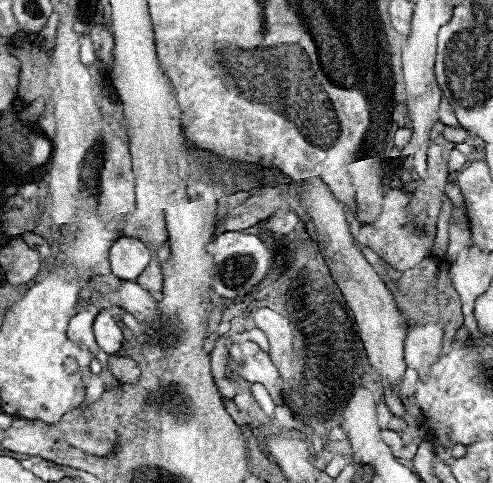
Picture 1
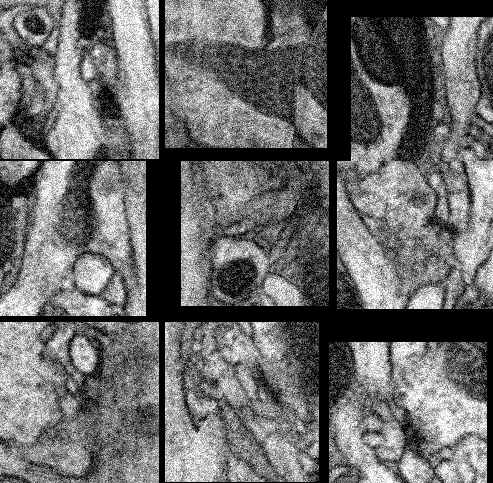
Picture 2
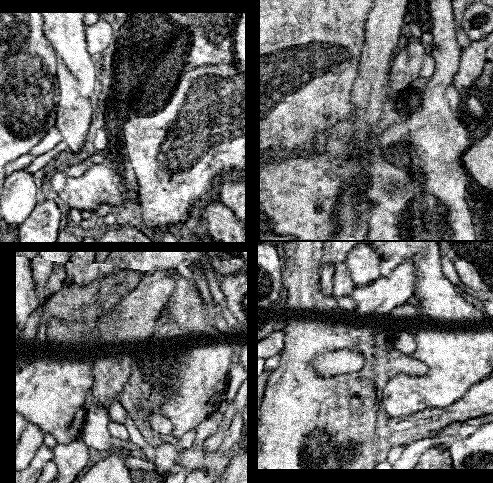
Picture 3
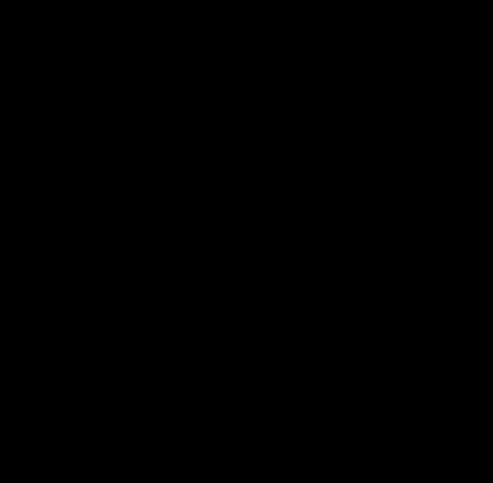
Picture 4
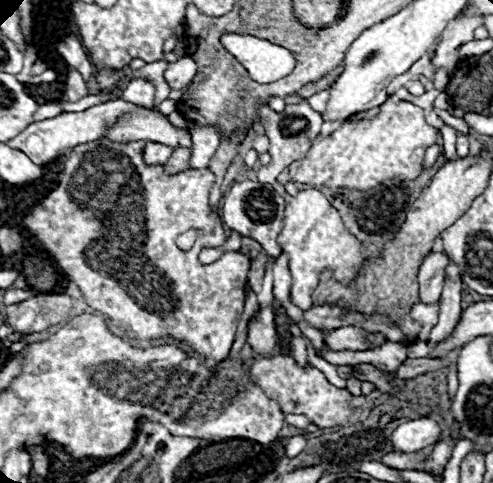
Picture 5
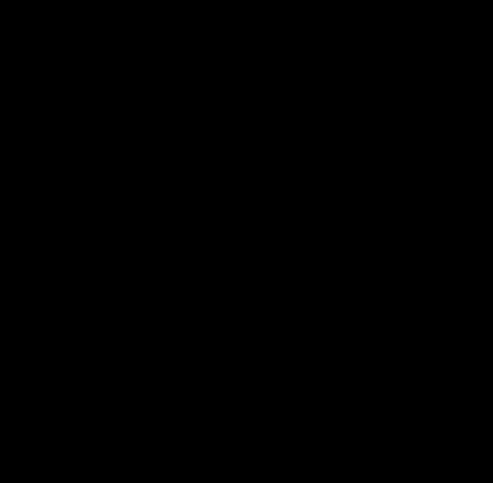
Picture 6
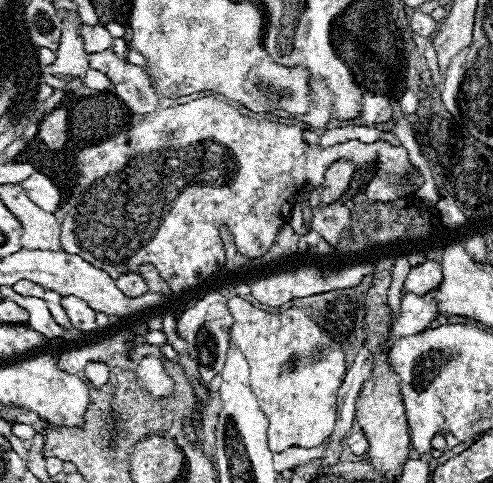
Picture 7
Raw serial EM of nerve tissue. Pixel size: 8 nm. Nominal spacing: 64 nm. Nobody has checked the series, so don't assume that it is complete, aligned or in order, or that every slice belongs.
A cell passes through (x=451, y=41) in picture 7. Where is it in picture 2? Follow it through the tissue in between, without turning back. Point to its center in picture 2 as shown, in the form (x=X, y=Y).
(x=462, y=95)

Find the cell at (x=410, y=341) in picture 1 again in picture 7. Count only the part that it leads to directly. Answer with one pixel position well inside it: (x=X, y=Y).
(x=425, y=279)

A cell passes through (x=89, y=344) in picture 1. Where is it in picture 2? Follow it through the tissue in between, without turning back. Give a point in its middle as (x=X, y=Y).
(x=59, y=347)

